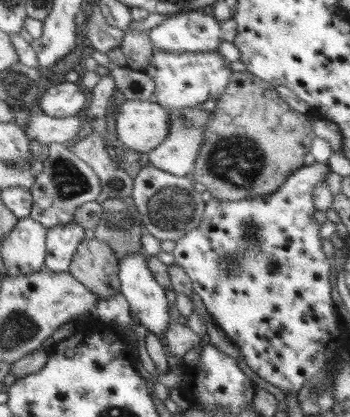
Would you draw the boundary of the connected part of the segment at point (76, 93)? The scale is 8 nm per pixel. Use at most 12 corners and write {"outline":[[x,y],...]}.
{"outline":[[62,82],[42,93],[38,110],[51,117],[83,114],[86,90]]}

